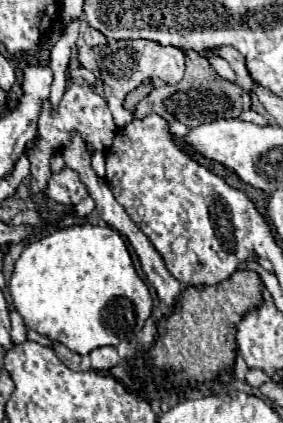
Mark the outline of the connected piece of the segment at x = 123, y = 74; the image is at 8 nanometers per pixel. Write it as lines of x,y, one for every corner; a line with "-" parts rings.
124,39
124,41
108,41
104,45
94,45
92,51
96,53
96,61
100,67
100,81
104,89
104,97
108,101
110,113
118,127
132,121
132,113
128,113
122,103
124,97
134,91
140,83
158,77
164,83
178,83
184,75
184,51
178,47
164,47
156,41
148,39

